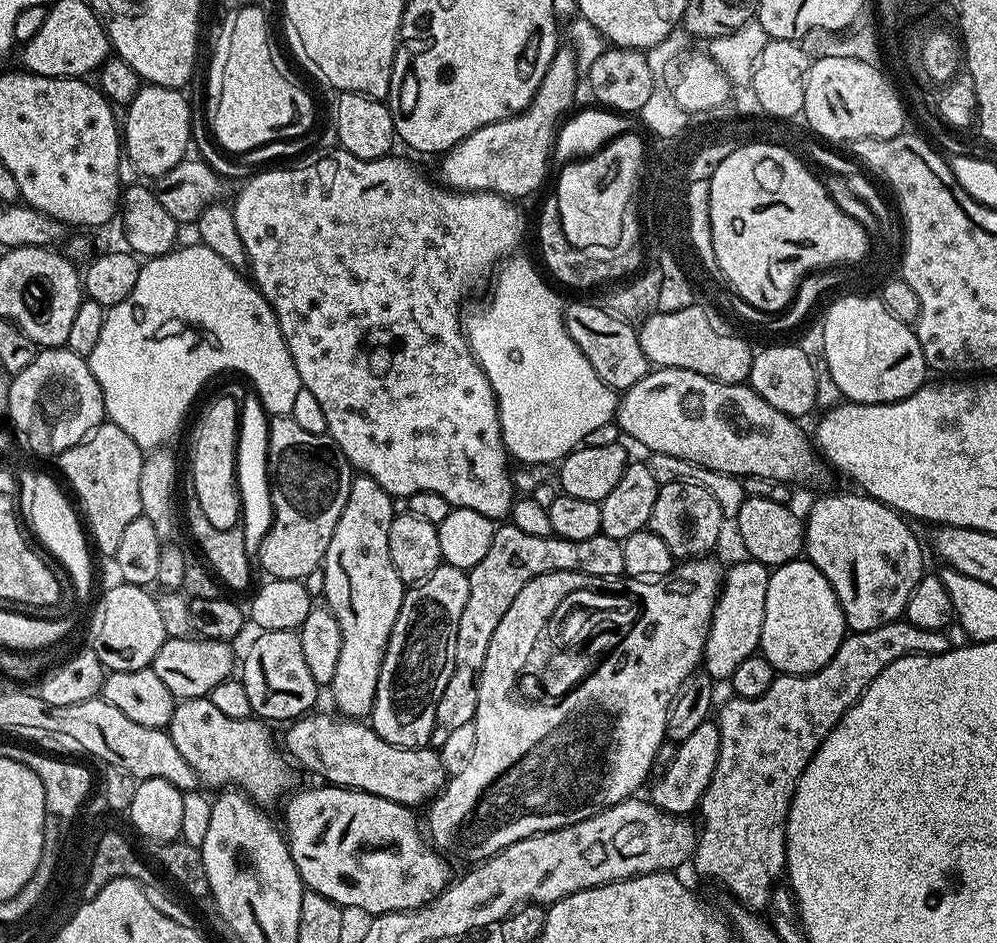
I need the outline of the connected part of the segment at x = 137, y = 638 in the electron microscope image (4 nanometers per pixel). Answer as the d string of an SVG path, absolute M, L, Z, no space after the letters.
M116 582L112 592L96 604L92 612L92 621L88 624L90 651L98 654L108 672L122 670L142 670L152 663L152 656L158 654L165 639L163 626L159 620L159 606L150 594L139 584Z

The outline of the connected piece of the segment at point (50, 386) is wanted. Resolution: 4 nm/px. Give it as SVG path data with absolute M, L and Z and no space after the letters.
M46 348L37 351L34 362L26 366L26 370L15 373L12 376L10 386L10 406L8 407L7 423L12 423L16 436L32 452L40 456L59 457L60 453L70 450L78 442L82 442L92 431L105 423L104 399L102 390L90 370L87 359L63 348Z

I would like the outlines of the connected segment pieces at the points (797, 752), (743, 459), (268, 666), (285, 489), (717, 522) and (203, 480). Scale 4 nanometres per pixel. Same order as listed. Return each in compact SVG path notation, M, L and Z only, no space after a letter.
M893 622L874 630L852 632L845 635L834 658L830 658L830 662L816 672L809 672L807 676L777 675L766 694L749 700L733 695L732 700L721 706L720 713L718 708L714 716L720 735L718 764L700 798L696 850L691 858L691 863L696 864L697 874L708 880L717 880L730 895L740 899L737 901L743 907L749 910L767 909L772 899L772 889L779 881L776 879L779 876L781 879L786 872L784 843L792 795L802 770L806 770L818 746L822 746L849 706L860 699L870 682L874 682L874 678L878 678L878 674L882 674L890 662L903 656L946 652L949 647L943 631L922 630L907 622Z
M653 367L634 386L623 389L616 406L615 424L625 437L637 440L649 453L684 459L697 468L743 478L761 476L793 482L816 472L817 453L813 441L791 416L774 410L747 383L727 384L694 370Z
M286 630L261 631L259 635L260 637L249 646L248 653L245 656L243 653L242 656L242 679L253 713L265 722L291 722L311 713L317 707L318 685L314 682L310 669L306 667L299 635L295 631Z
M291 416L271 417L268 428L268 480L272 491L273 520L261 542L258 562L273 580L303 580L306 574L310 574L310 570L323 565L326 546L330 546L330 538L334 538L334 526L338 526L346 498L350 498L354 469L331 436L309 434Z
M678 480L660 485L658 498L654 498L654 510L650 510L648 528L666 542L670 554L680 562L709 555L720 540L720 531L726 519L710 490L695 480Z
M220 396L204 412L196 428L196 441L192 444L192 488L194 499L204 504L204 512L212 516L212 524L228 528L236 520L240 506L240 494L236 485L236 441L240 427L238 400L232 396Z

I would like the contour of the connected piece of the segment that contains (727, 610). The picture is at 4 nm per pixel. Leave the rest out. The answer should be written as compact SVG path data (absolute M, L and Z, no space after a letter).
M743 559L725 571L720 596L716 599L708 637L704 643L702 668L716 682L731 681L738 665L746 662L746 658L757 655L762 638L762 618L766 618L766 586L770 568L757 560Z

